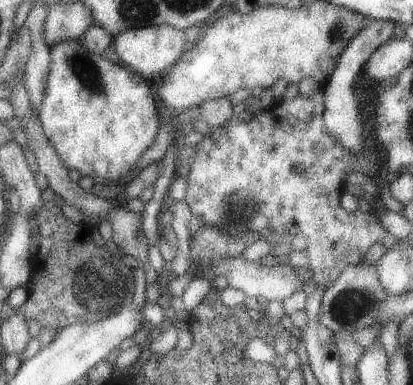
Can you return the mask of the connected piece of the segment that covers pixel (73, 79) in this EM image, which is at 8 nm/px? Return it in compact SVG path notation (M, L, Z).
M78 39L62 41L50 47L50 68L43 101L39 107L41 127L49 143L55 147L63 165L92 177L95 183L115 183L131 173L135 163L153 145L159 131L159 111L149 93L149 85L124 65L111 63L101 54L89 53Z

